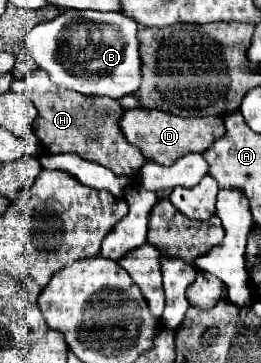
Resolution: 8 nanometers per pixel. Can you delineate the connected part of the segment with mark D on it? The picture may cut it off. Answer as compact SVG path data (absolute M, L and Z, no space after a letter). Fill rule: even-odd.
M127 110L121 118L121 130L129 144L141 148L147 160L171 166L175 160L179 160L185 154L191 152L205 152L219 136L225 132L223 116L207 116L207 118L181 118L171 116L161 110Z

